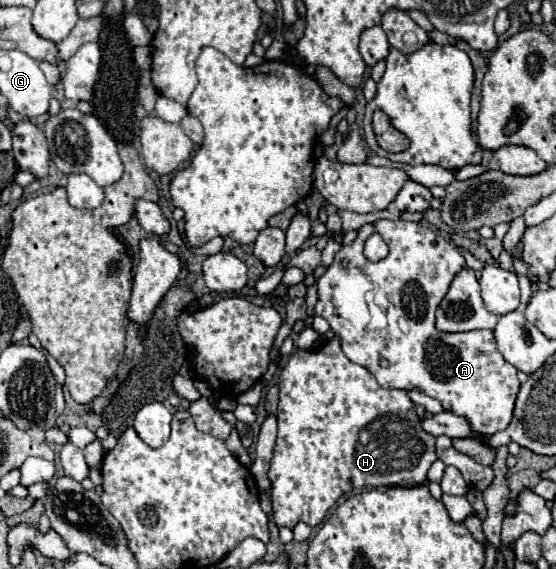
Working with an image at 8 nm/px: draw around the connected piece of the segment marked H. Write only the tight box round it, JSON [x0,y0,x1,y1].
[269,338,437,528]

